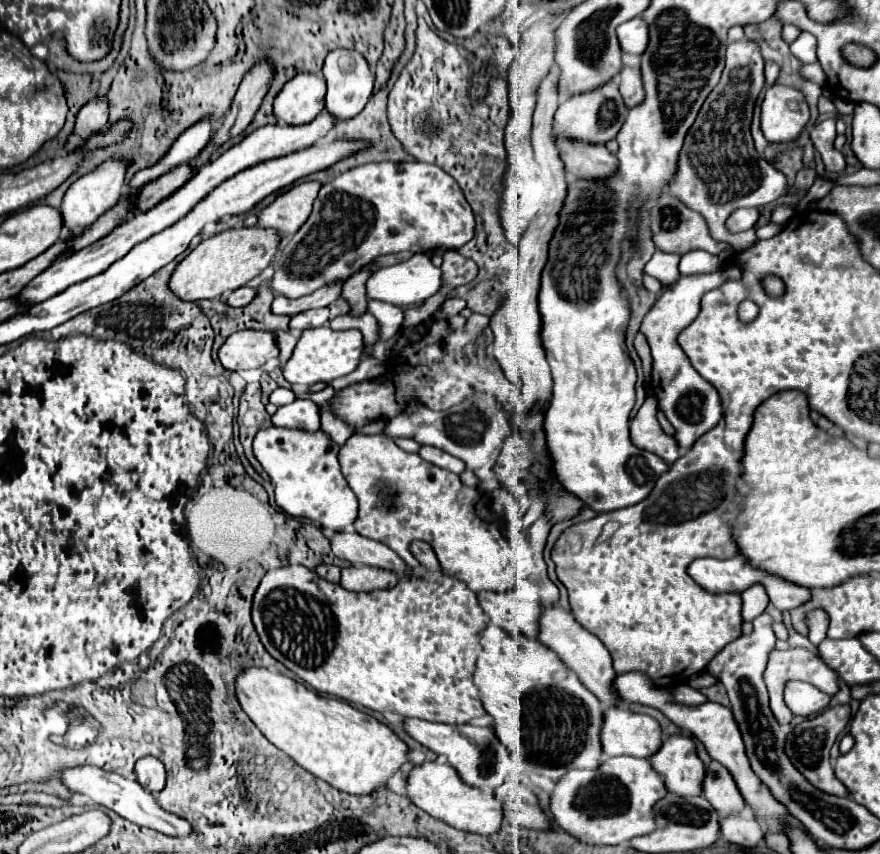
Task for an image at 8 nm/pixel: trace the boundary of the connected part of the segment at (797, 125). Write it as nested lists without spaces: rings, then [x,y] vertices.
[[[783,85],[767,89],[761,105],[761,131],[769,143],[799,139],[807,123],[809,107],[797,89]]]

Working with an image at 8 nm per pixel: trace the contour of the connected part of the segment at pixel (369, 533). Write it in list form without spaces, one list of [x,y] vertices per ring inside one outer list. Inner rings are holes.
[[[361,433],[351,435],[347,439],[347,445],[341,447],[339,465],[341,473],[345,475],[345,481],[349,483],[359,501],[359,517],[353,523],[355,531],[367,539],[387,545],[413,569],[419,569],[419,563],[411,555],[409,543],[421,539],[433,547],[443,573],[457,581],[463,581],[475,593],[505,593],[515,587],[515,579],[525,579],[521,551],[517,551],[517,547],[513,547],[509,539],[501,533],[501,527],[495,521],[493,513],[489,509],[479,509],[479,491],[473,487],[465,487],[459,481],[459,475],[423,461],[417,453],[405,453],[393,441],[389,441],[389,437]]]

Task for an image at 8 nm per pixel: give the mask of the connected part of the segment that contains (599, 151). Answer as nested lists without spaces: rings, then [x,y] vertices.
[[[557,139],[559,157],[565,163],[565,171],[583,177],[583,179],[603,179],[611,175],[617,169],[617,157],[607,151],[603,143],[589,143],[589,141],[577,141],[577,139]]]

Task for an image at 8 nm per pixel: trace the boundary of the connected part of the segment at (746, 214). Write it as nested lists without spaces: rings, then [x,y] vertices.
[[[737,209],[729,215],[729,219],[725,221],[725,227],[729,233],[741,233],[751,229],[759,219],[759,211],[757,209]]]

